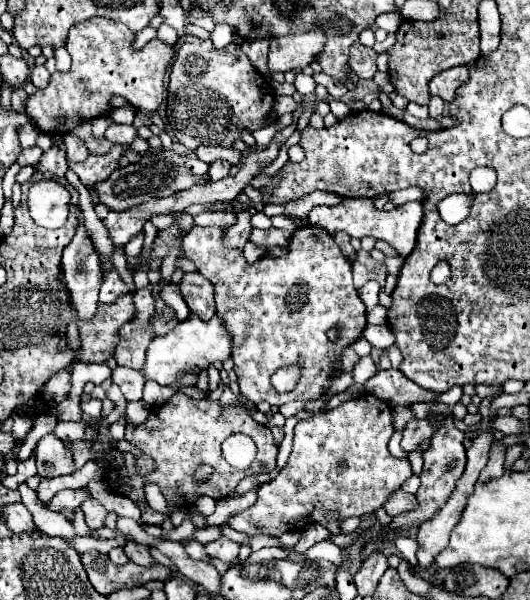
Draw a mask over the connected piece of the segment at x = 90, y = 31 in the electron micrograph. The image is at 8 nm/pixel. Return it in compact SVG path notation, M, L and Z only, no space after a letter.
M93 17L93 19L73 25L69 29L69 37L67 37L67 51L71 53L71 59L73 59L71 69L65 73L61 73L61 71L53 73L51 83L45 89L37 89L33 95L27 97L25 113L33 121L33 125L49 135L65 135L85 121L109 115L113 111L111 99L115 95L125 97L139 111L155 113L167 93L167 83L165 83L167 65L175 57L175 47L165 45L161 39L151 39L143 49L137 51L137 49L133 49L133 43L135 43L135 33L119 21Z

